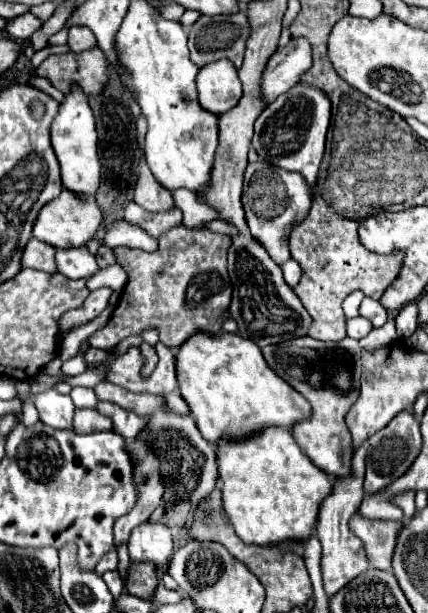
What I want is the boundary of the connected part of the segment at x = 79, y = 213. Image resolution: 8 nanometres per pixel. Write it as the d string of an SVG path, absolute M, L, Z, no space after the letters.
M63 189L61 195L57 199L53 199L53 203L47 203L39 211L37 223L33 225L33 237L49 243L53 247L79 247L79 245L87 243L89 239L93 239L101 219L103 219L103 215L101 215L101 209L97 207L93 195L73 195L71 191Z

